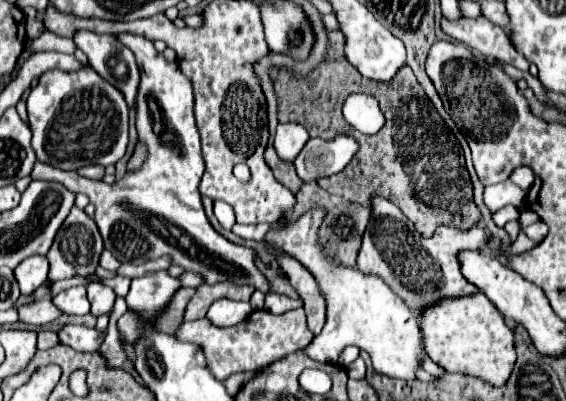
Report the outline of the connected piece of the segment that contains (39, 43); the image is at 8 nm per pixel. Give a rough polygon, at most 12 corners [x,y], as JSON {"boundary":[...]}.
{"boundary":[[44,30],[28,40],[32,52],[56,50],[74,54],[72,38],[62,38]]}

